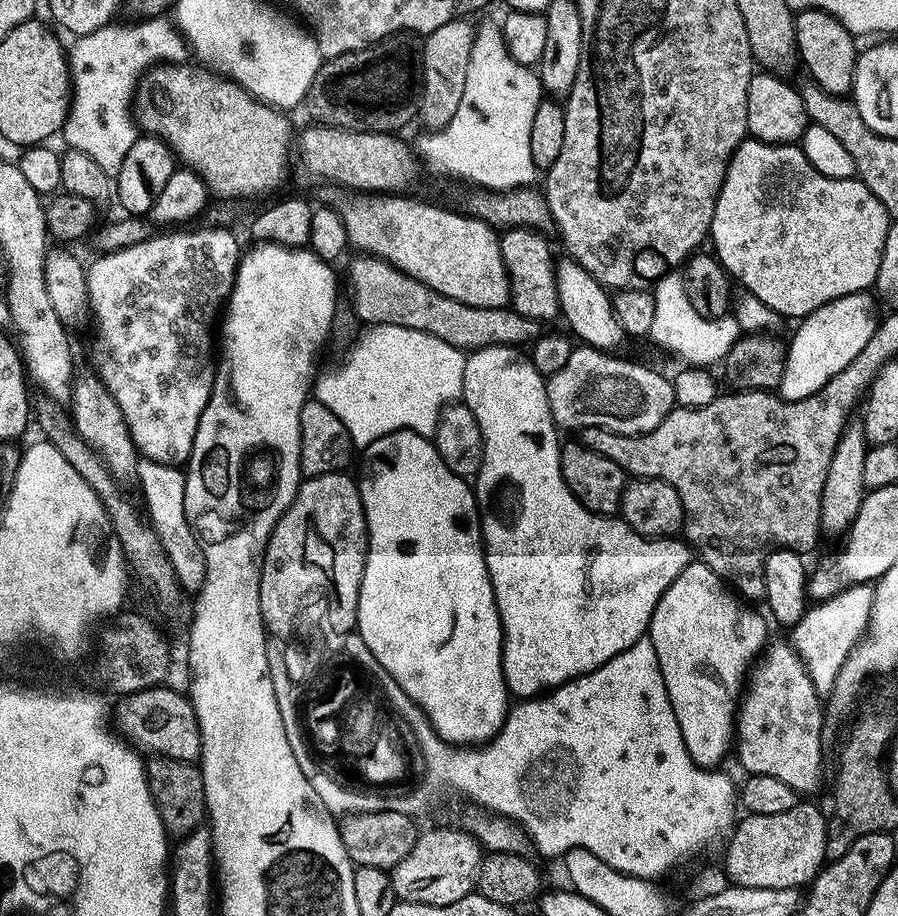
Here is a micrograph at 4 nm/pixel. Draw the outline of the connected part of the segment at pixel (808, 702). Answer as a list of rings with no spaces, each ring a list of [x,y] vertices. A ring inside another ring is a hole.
[[[788,642],[769,643],[751,669],[736,718],[738,752],[740,748],[740,764],[745,773],[782,778],[797,794],[814,791],[824,768],[824,716],[825,705],[796,649]]]

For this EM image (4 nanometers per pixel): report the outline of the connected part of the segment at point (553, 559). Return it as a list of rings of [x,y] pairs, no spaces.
[[[490,345],[473,351],[464,362],[462,400],[472,411],[474,418],[478,418],[478,426],[482,430],[484,439],[484,457],[480,474],[474,480],[474,491],[480,505],[480,531],[484,538],[484,557],[488,567],[488,576],[492,580],[500,625],[504,631],[504,681],[513,697],[535,698],[551,689],[559,688],[568,680],[598,670],[598,666],[610,662],[610,658],[622,654],[622,650],[634,646],[634,642],[645,639],[648,623],[652,620],[652,615],[662,594],[668,589],[670,582],[674,582],[682,574],[682,570],[686,570],[688,565],[693,563],[694,553],[683,539],[640,536],[623,518],[594,514],[590,510],[586,510],[586,506],[582,506],[582,502],[578,502],[578,498],[574,498],[570,486],[566,486],[566,482],[562,478],[560,469],[562,436],[550,414],[548,385],[545,377],[541,376],[540,371],[533,366],[531,359],[525,353],[523,356],[520,352],[523,351],[519,347],[506,345]]]

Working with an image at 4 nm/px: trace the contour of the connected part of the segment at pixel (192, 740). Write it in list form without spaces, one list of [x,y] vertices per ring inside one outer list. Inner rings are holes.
[[[169,686],[147,688],[123,697],[120,705],[114,708],[114,724],[119,735],[133,748],[153,757],[165,756],[179,760],[200,759],[200,727],[191,699]]]

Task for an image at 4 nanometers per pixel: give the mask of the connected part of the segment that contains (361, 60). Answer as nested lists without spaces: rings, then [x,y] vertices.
[[[401,32],[388,36],[374,45],[375,51],[384,52],[373,64],[368,64],[364,52],[347,52],[341,56],[325,59],[316,72],[303,107],[308,108],[308,116],[313,125],[325,128],[341,128],[355,132],[399,133],[420,111],[420,90],[424,87],[424,49],[419,35]]]

